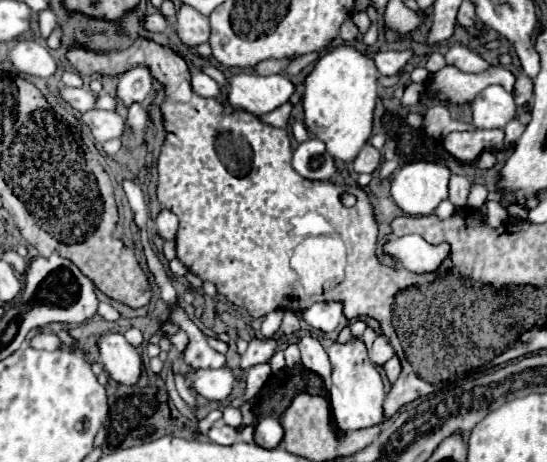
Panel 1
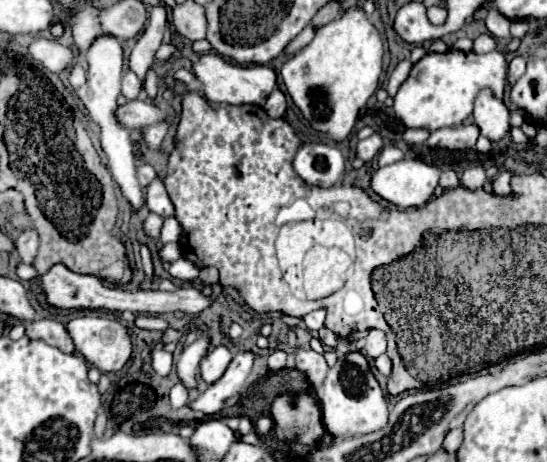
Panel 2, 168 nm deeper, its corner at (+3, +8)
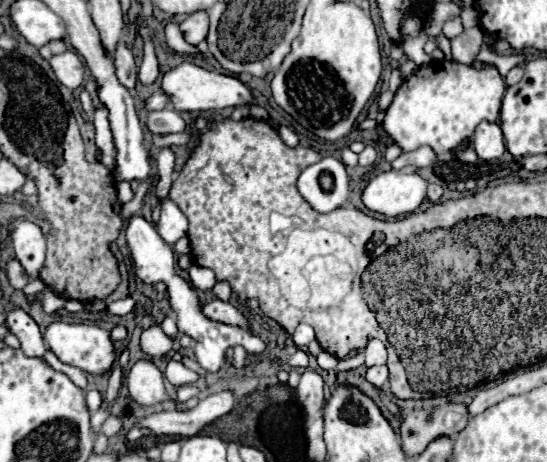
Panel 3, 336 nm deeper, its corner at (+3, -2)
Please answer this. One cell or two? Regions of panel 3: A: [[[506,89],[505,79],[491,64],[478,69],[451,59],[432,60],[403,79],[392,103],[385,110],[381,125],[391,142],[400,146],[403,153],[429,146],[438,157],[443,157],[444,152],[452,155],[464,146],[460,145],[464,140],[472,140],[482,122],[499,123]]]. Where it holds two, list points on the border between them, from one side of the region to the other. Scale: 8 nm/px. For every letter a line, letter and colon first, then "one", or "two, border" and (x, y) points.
A: one

